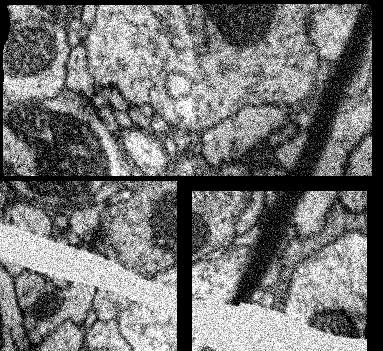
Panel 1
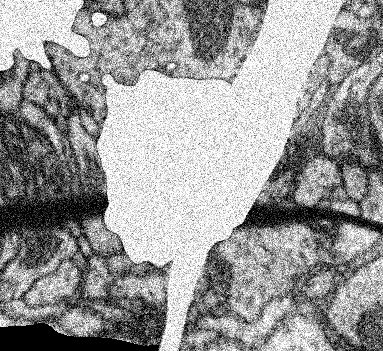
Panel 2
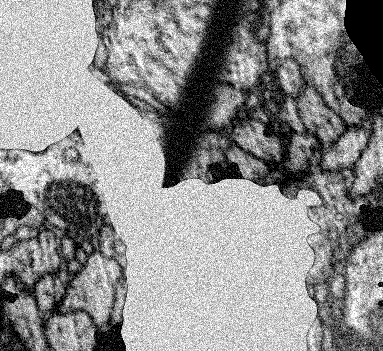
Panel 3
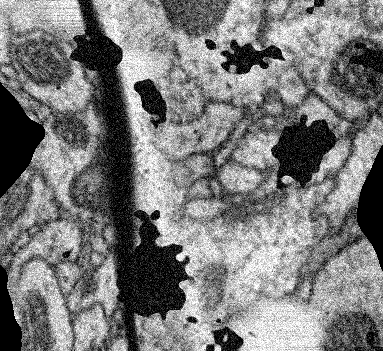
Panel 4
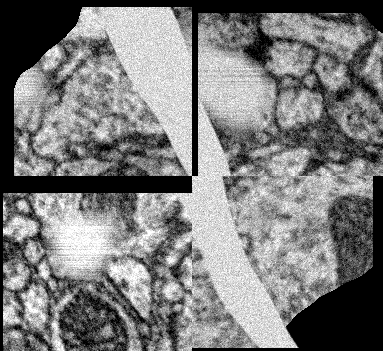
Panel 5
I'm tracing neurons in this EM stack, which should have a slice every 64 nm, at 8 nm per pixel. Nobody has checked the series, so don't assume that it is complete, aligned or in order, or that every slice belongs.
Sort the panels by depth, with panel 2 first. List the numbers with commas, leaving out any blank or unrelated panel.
2, 5, 1, 4, 3

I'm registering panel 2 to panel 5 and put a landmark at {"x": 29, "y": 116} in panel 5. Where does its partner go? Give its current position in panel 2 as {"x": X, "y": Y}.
{"x": 144, "y": 320}

